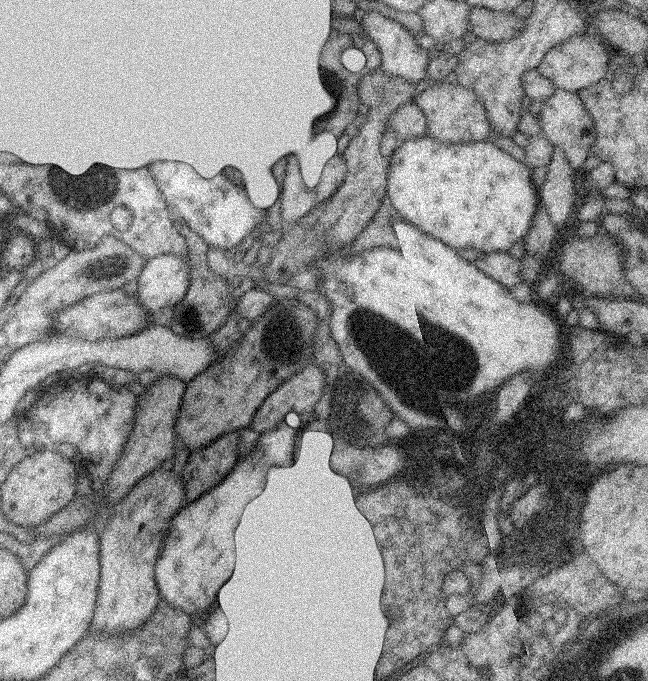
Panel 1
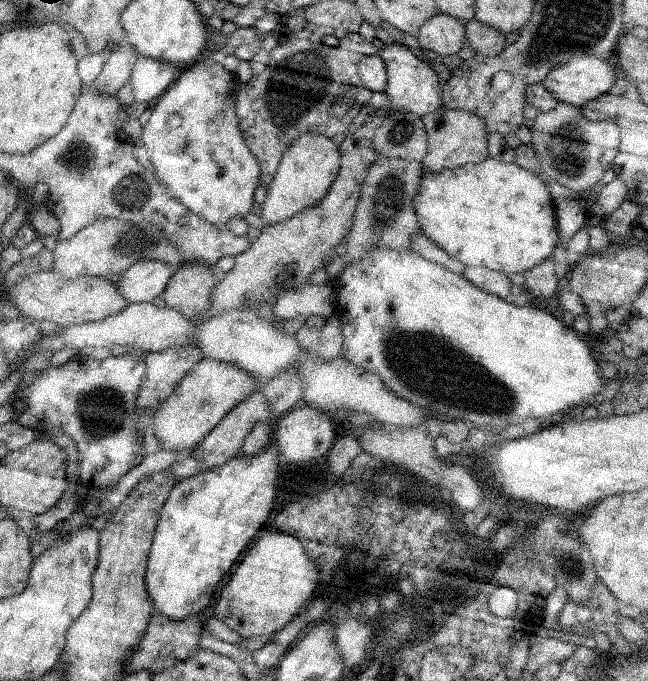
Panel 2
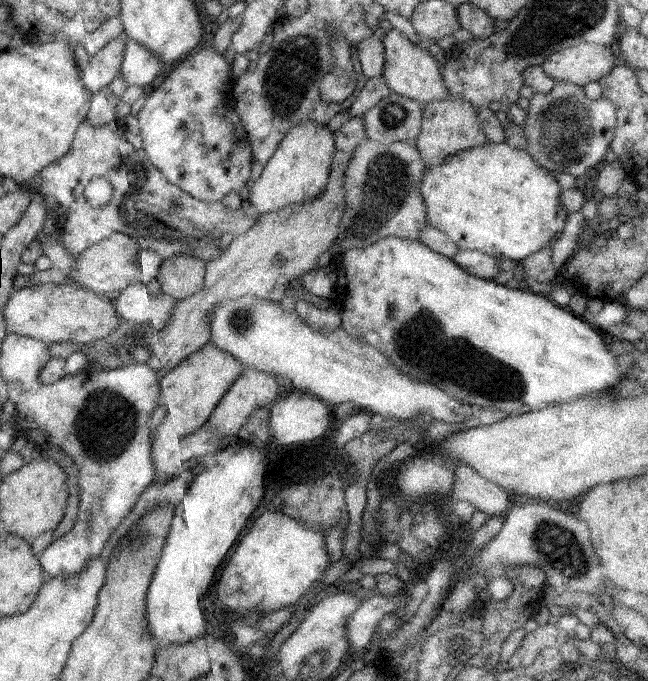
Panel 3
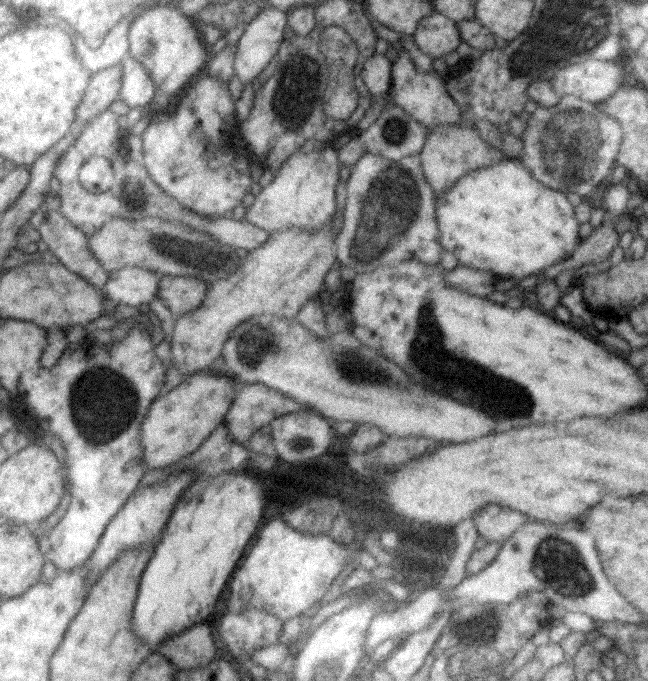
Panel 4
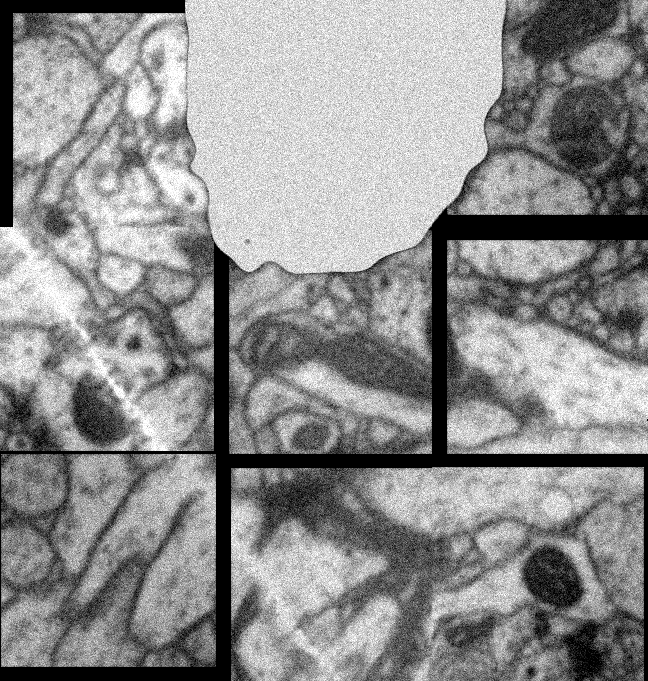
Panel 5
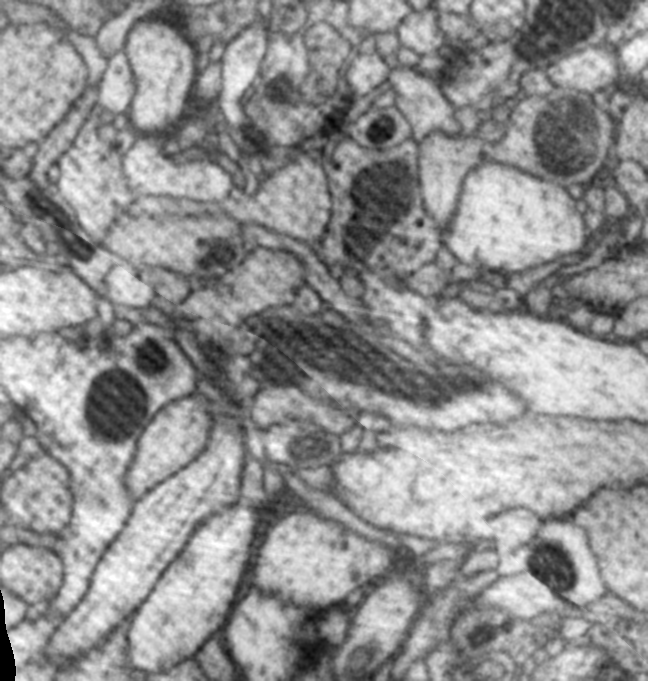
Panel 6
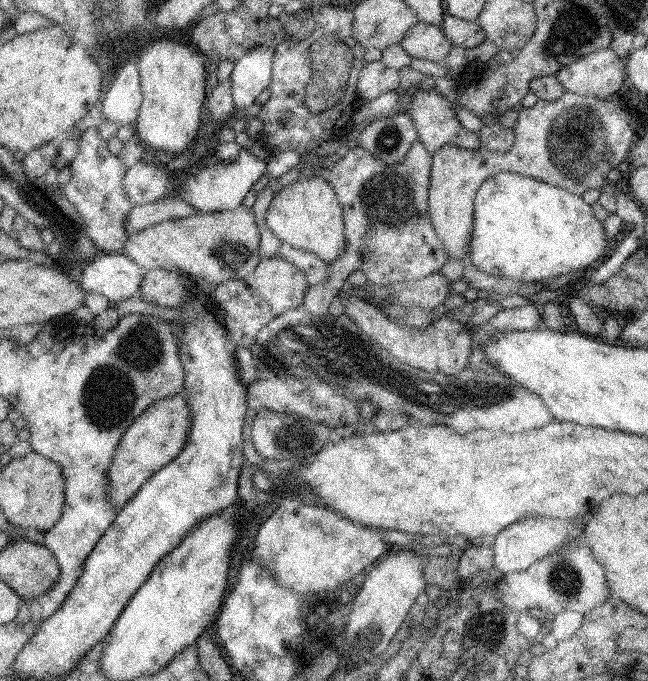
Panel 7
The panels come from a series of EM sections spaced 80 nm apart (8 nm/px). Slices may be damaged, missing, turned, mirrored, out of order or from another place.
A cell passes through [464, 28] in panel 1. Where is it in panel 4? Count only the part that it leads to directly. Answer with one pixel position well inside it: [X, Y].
[436, 36]

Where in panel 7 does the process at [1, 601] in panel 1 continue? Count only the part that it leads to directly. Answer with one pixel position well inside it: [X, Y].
[29, 569]

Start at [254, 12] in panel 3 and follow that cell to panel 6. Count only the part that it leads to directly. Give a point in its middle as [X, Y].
[241, 61]

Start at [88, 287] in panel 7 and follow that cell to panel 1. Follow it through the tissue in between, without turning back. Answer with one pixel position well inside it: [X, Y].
[163, 281]

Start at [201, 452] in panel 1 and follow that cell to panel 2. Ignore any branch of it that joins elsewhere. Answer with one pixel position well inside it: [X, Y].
[225, 441]

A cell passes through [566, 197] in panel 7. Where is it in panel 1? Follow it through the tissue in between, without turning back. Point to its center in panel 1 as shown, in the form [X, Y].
[472, 196]

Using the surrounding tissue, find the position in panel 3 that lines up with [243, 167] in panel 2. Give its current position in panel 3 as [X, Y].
[239, 150]

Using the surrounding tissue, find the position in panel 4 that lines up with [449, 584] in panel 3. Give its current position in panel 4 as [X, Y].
[453, 601]

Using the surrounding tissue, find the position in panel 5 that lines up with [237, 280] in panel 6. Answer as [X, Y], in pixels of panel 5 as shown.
[255, 283]

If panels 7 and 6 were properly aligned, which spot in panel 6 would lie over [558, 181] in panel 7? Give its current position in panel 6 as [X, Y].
[548, 174]

